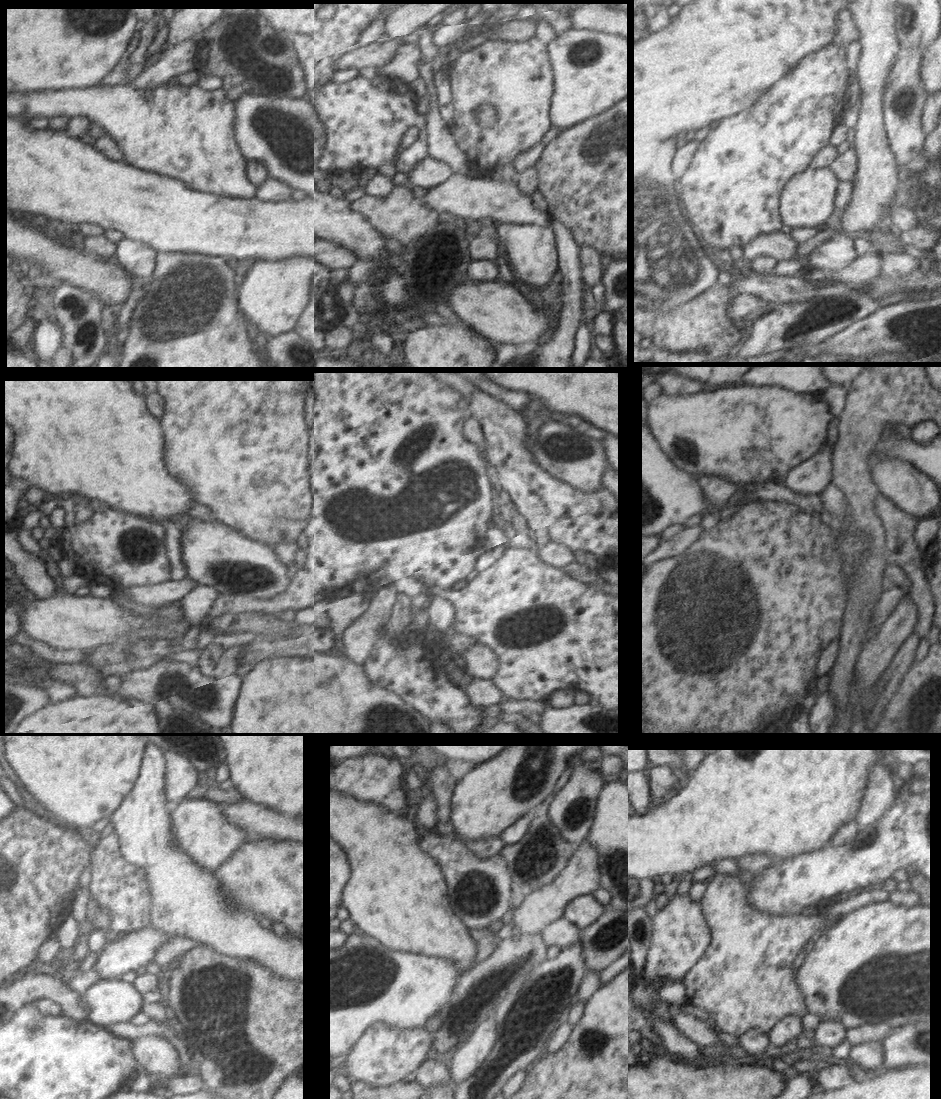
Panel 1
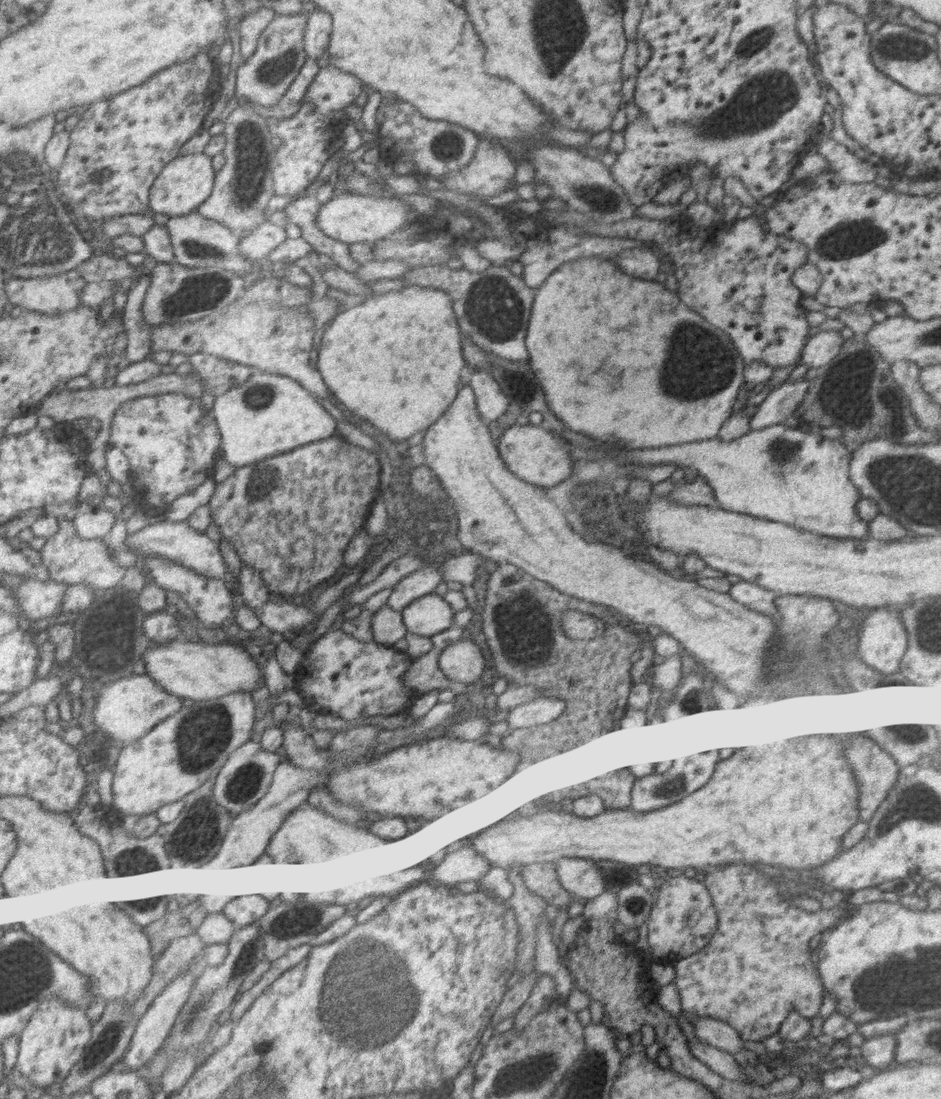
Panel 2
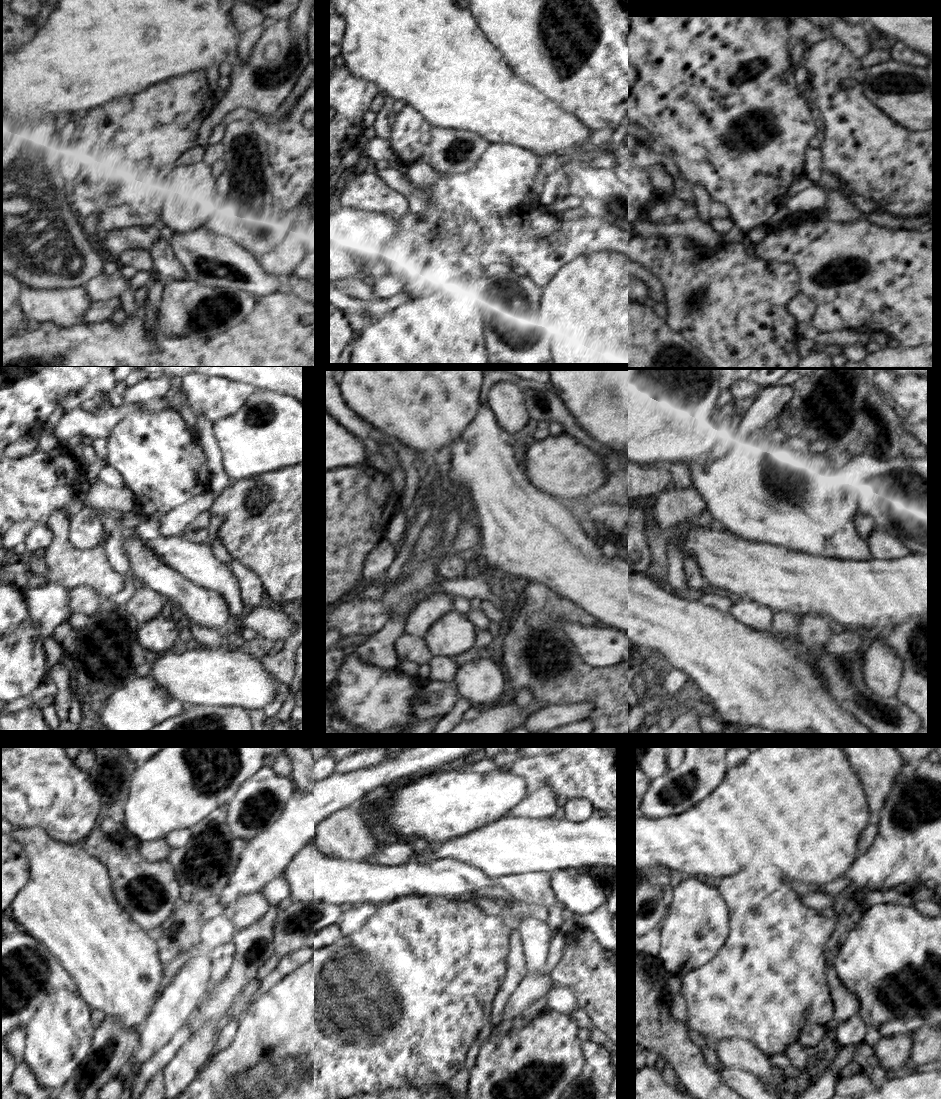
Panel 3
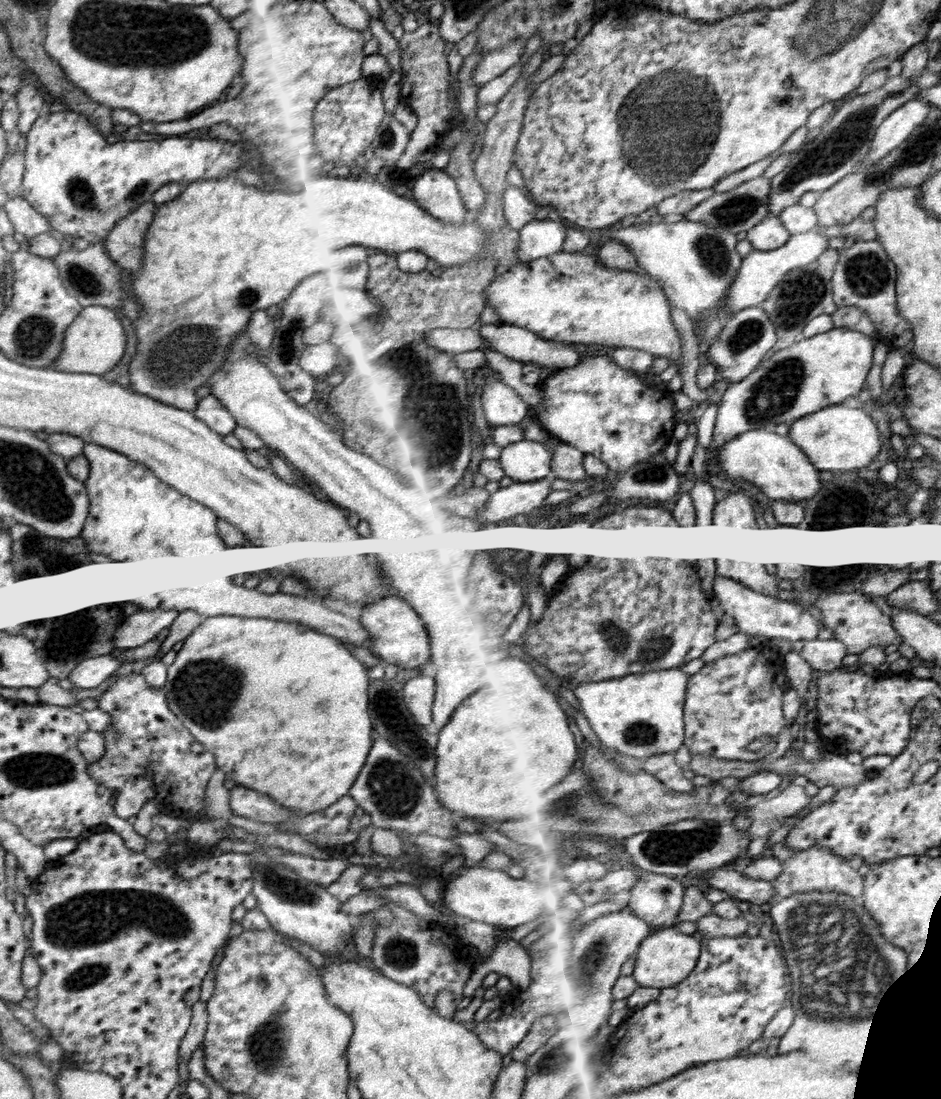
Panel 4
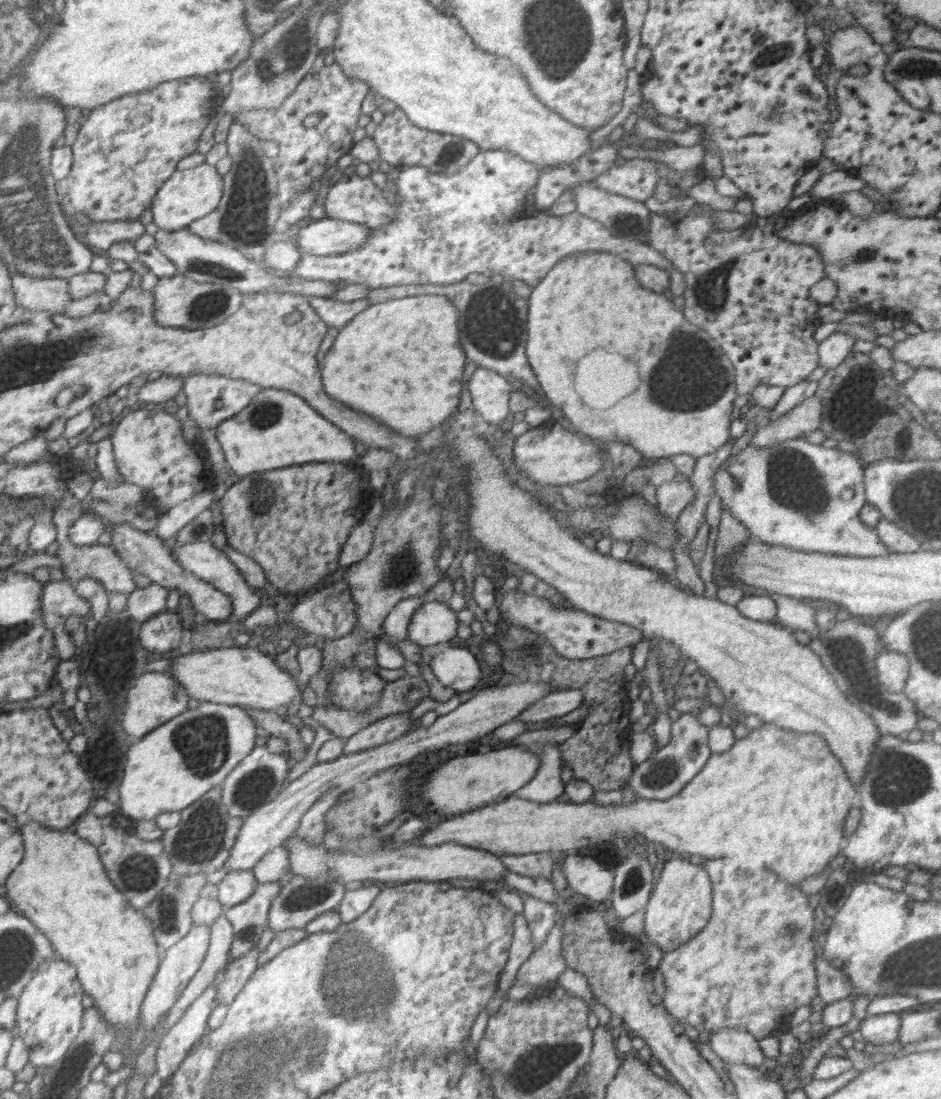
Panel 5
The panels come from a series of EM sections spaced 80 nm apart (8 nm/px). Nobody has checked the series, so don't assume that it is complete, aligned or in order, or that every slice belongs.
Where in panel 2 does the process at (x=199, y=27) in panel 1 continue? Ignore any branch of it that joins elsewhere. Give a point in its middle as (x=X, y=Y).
(x=823, y=348)

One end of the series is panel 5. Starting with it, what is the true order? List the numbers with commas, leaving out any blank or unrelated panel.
5, 3, 2, 4, 1

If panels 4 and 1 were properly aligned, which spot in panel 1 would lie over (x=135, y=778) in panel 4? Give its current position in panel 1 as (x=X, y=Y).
(x=439, y=640)

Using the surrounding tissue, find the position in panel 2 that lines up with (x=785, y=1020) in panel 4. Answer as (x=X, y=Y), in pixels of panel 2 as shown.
(x=51, y=153)

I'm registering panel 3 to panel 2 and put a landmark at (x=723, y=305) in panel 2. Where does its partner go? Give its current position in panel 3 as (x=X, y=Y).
(x=710, y=328)

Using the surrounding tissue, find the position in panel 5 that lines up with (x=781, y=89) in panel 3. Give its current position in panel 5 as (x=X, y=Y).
(x=797, y=76)

